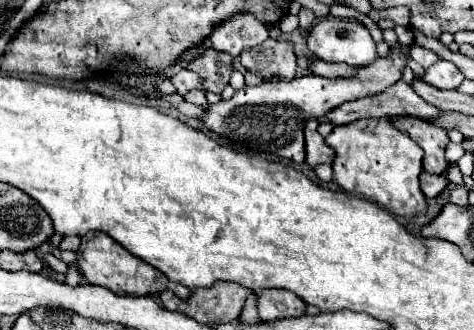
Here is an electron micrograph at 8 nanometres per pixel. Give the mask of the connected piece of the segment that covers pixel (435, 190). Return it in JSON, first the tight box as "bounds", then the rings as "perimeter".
{"bounds":[419,172,449,198],"perimeter":[[[423,172],[419,176],[419,182],[421,182],[421,190],[427,198],[435,198],[449,184],[445,174],[427,174],[427,172]]]}

